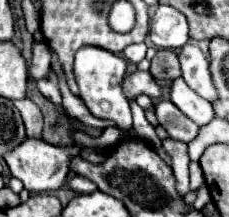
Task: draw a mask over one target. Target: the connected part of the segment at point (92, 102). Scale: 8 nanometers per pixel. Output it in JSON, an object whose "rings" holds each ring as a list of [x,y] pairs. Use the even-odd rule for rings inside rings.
{"rings":[[[83,46],[77,54],[75,54],[75,82],[79,86],[79,98],[85,102],[85,106],[89,108],[89,112],[95,118],[109,118],[117,122],[117,128],[128,131],[132,128],[132,112],[129,108],[127,98],[121,92],[121,82],[125,76],[125,60],[113,52],[107,52],[103,48],[95,48],[95,46]]]}

